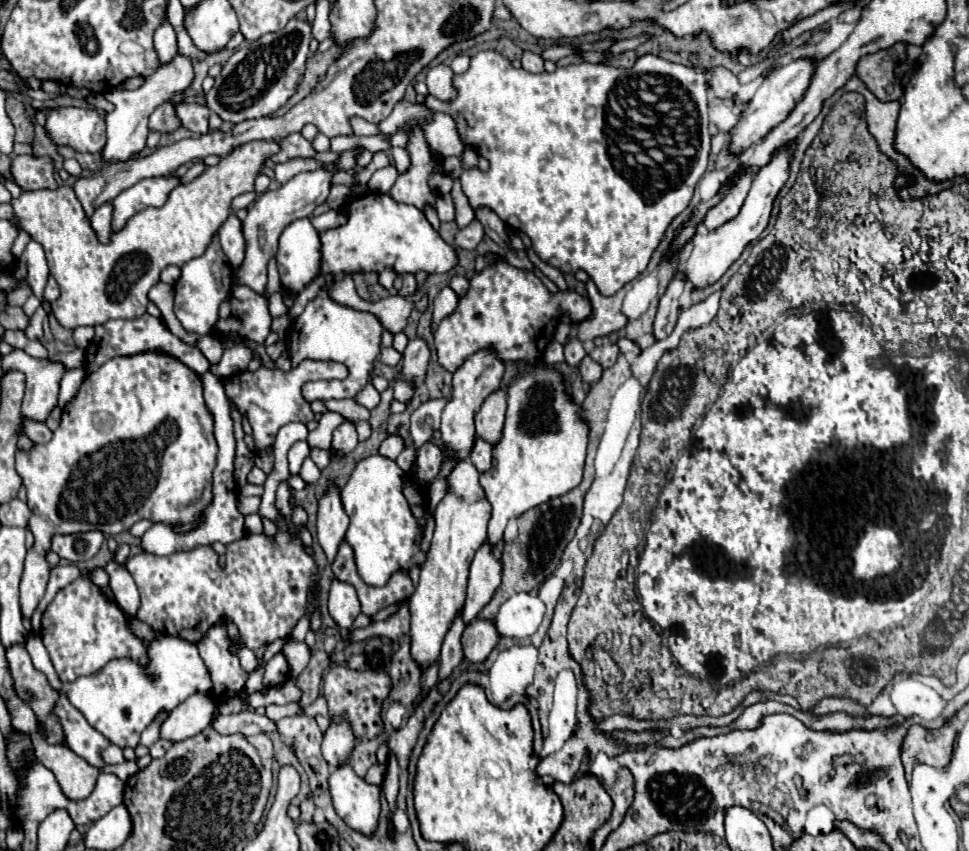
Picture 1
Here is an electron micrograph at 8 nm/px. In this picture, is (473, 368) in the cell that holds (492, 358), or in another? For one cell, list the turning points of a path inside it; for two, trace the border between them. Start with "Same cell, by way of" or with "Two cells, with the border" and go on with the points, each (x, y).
Same cell, by way of (480, 358)

